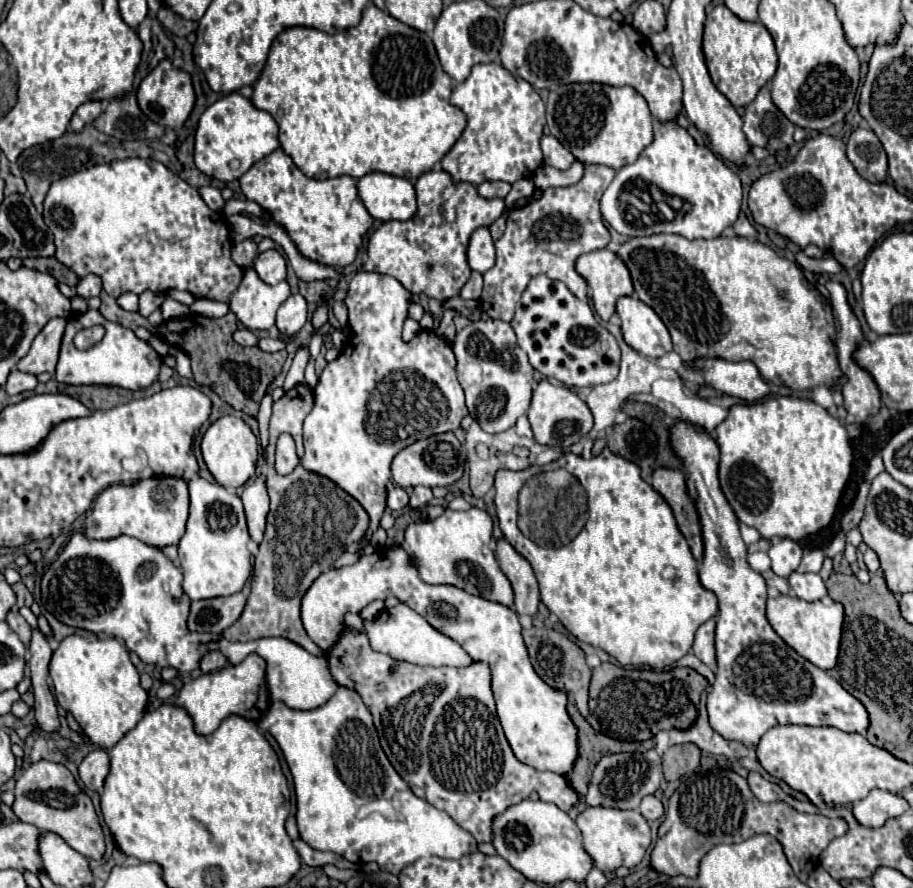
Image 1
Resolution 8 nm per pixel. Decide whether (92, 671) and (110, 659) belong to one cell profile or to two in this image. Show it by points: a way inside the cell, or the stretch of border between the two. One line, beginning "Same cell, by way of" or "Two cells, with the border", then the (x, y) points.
Same cell, by way of (101, 666)

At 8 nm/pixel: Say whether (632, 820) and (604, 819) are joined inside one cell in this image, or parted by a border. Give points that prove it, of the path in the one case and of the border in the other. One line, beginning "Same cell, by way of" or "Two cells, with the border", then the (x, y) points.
Same cell, by way of (618, 816)

